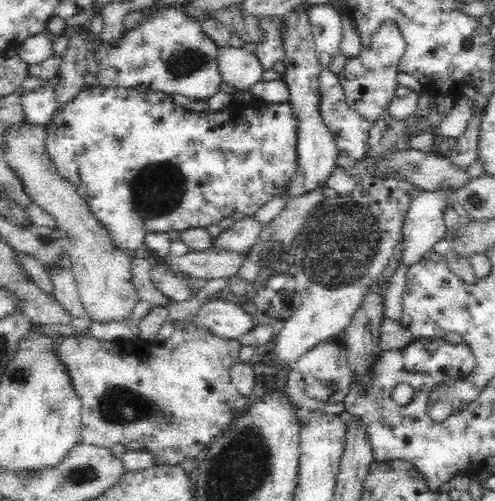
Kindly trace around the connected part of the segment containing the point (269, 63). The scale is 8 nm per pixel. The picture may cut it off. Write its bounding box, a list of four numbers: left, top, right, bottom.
[255,17,285,71]

